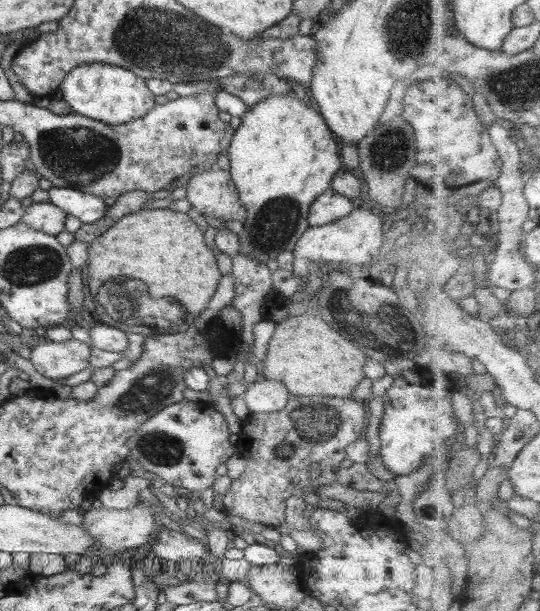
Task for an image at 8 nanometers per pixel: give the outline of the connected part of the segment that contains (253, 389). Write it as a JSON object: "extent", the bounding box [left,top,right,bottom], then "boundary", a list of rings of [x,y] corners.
{"extent":[243,380,290,413],"boundary":[[[262,380],[248,384],[243,396],[249,412],[269,413],[284,408],[290,394],[278,382]]]}

